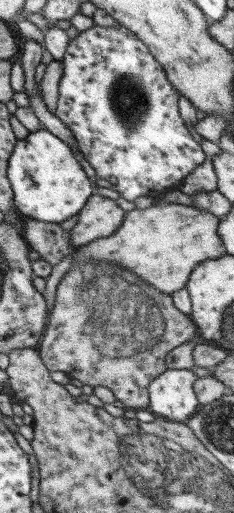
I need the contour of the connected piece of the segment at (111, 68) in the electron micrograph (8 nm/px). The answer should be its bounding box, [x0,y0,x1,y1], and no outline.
[54,27,206,202]

